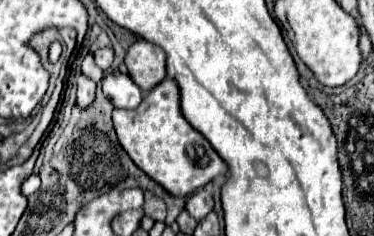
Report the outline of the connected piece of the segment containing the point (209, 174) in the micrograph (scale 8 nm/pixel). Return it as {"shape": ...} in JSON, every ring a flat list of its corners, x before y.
{"shape":[[164,79,152,89,134,111,114,109,114,129,122,149,152,181,162,185,172,197,188,197,218,175,228,173,228,165,212,149,206,137,198,133,182,115,180,89,176,81]]}

